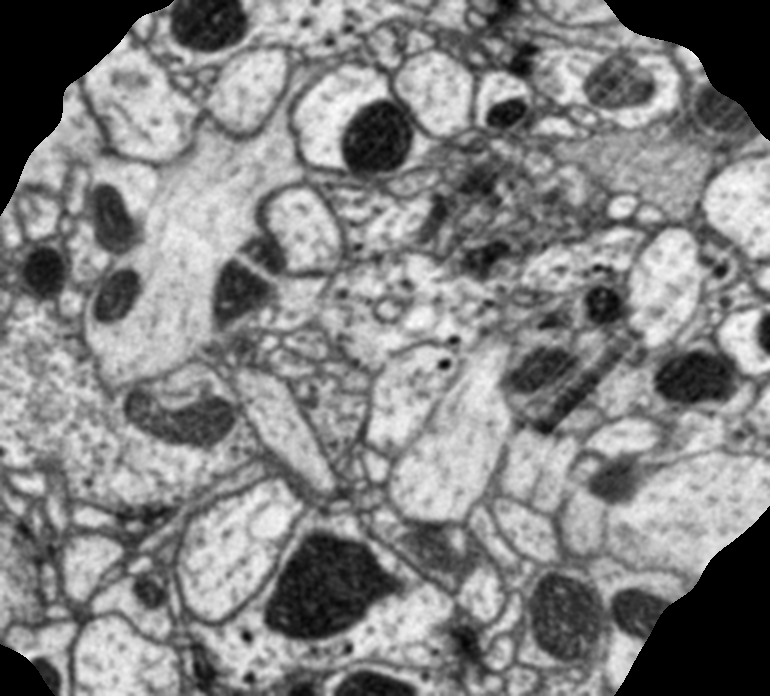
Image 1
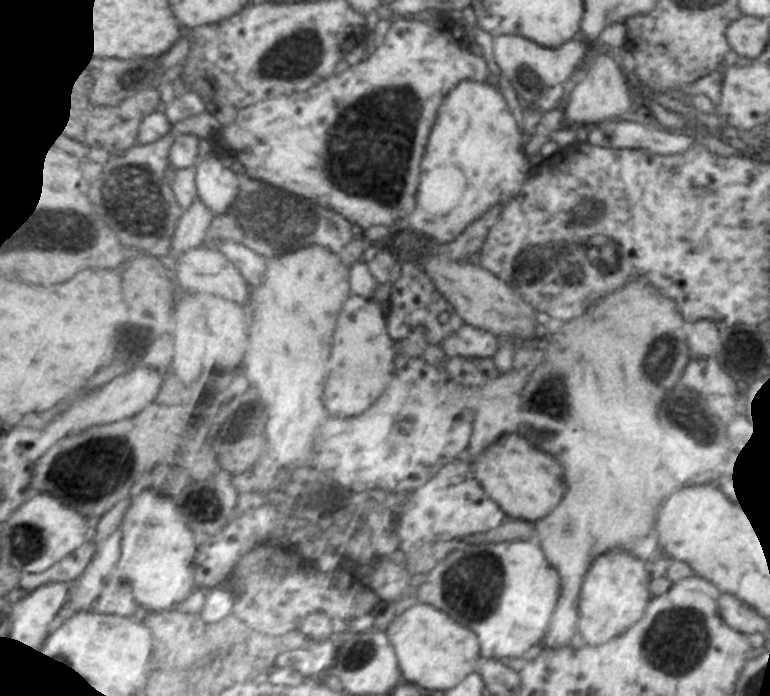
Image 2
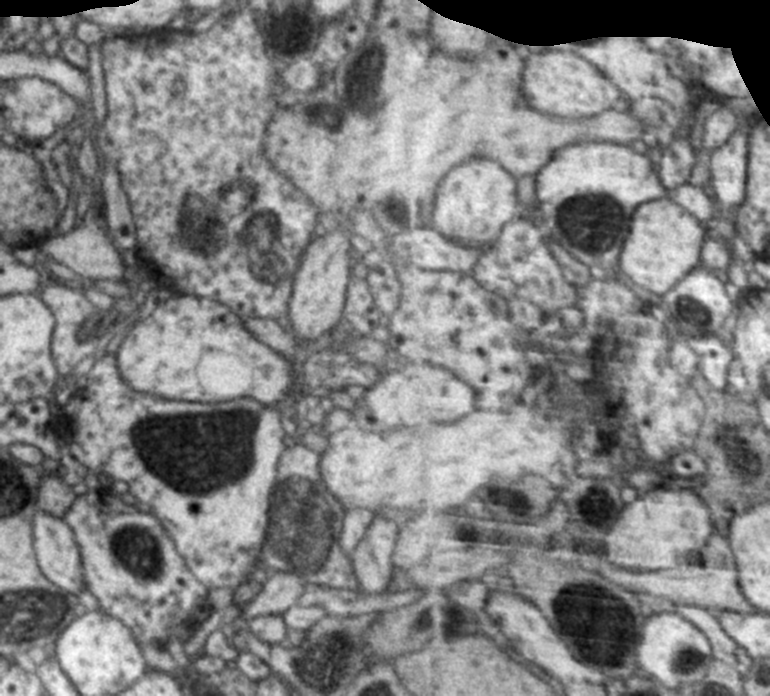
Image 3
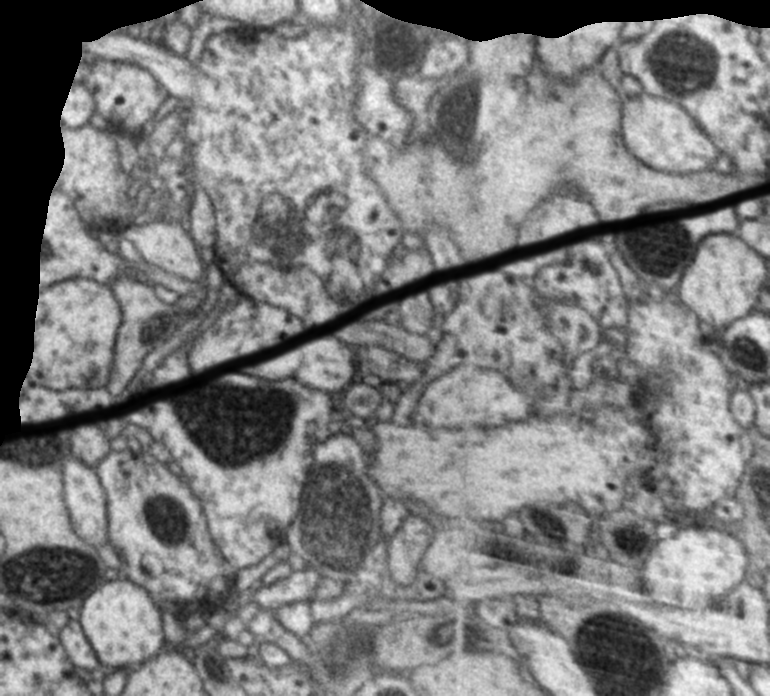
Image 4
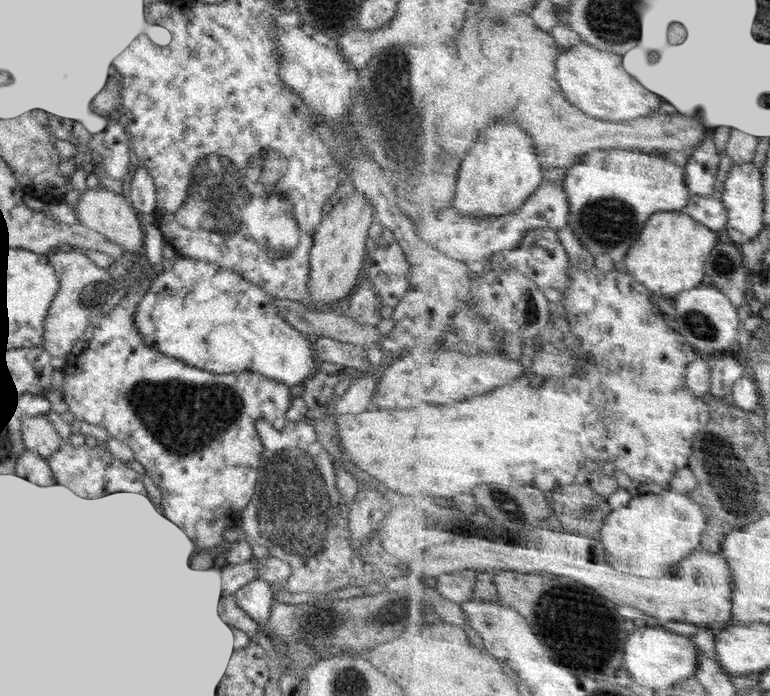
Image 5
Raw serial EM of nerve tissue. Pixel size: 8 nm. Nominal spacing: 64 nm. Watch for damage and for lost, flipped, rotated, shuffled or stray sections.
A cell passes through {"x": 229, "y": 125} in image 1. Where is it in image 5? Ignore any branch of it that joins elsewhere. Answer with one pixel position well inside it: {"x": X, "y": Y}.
{"x": 608, "y": 85}

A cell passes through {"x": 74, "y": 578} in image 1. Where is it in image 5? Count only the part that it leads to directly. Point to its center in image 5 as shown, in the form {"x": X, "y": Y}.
{"x": 101, "y": 210}

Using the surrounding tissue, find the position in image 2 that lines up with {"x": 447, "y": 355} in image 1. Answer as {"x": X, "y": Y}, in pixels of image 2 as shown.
{"x": 333, "y": 405}

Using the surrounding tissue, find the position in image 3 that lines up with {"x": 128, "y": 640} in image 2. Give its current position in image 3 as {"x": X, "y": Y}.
{"x": 746, "y": 537}

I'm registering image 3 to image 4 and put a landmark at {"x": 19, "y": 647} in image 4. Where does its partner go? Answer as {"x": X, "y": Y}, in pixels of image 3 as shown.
{"x": 3, "y": 688}

